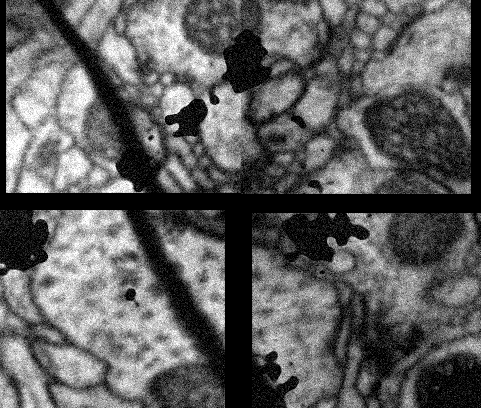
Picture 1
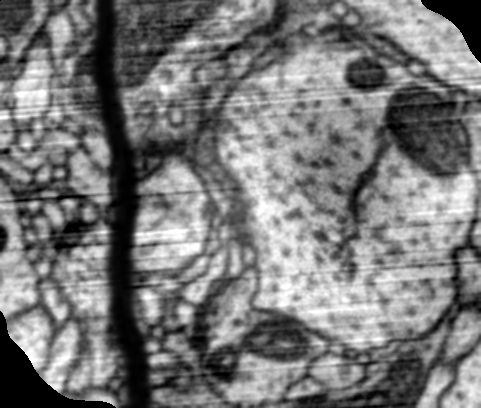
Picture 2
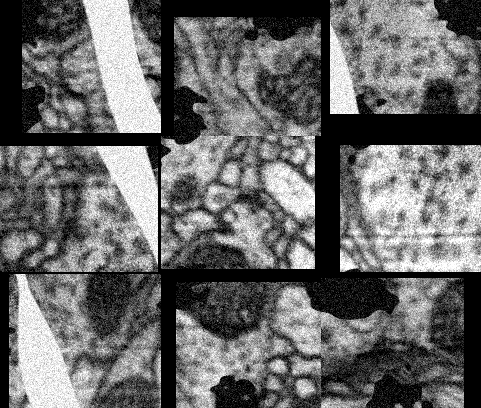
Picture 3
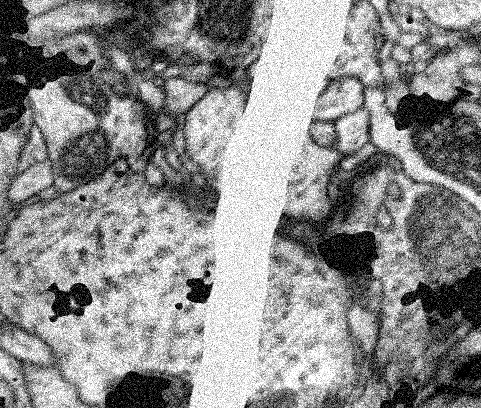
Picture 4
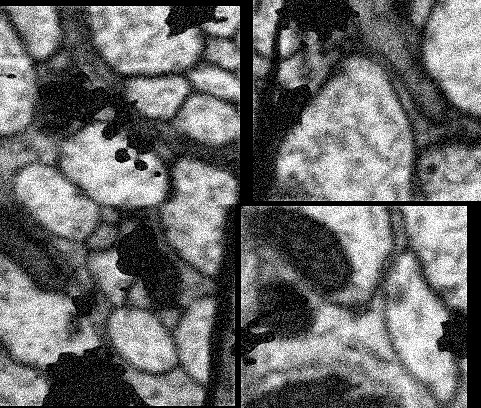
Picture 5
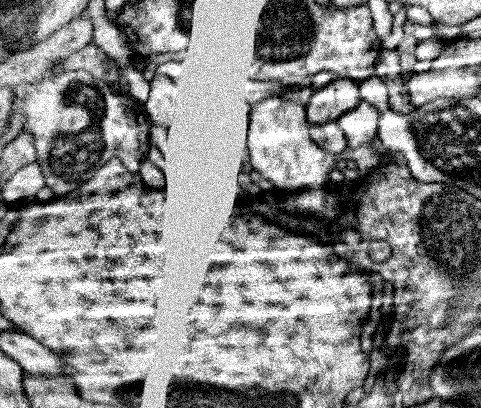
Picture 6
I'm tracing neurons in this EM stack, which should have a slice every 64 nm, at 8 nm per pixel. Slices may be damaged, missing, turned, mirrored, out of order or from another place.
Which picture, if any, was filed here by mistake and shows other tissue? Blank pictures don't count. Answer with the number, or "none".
5

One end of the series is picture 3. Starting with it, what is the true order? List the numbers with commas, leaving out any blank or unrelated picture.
3, 1, 6, 4, 2

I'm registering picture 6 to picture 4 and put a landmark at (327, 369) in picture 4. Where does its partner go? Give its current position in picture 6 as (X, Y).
(335, 371)

